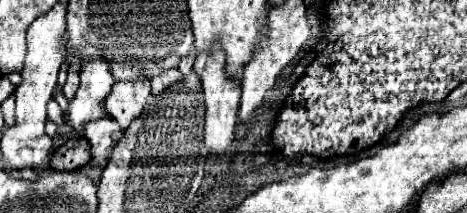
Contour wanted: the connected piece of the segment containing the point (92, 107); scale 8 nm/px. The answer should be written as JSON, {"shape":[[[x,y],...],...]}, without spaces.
{"shape":[[[101,56],[85,58],[81,64],[79,90],[63,110],[63,120],[79,130],[87,122],[107,118],[107,112],[103,112],[99,104],[103,104],[103,96],[111,92],[111,84],[115,84],[115,78],[111,76],[109,64]]]}

